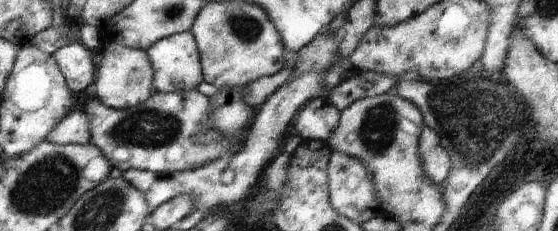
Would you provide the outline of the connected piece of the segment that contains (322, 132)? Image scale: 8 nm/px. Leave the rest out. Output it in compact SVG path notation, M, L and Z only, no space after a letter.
M316 97L308 103L297 112L291 132L298 133L304 141L327 142L340 120L341 112L326 98Z

